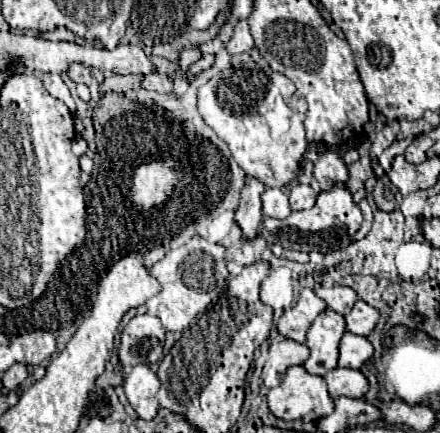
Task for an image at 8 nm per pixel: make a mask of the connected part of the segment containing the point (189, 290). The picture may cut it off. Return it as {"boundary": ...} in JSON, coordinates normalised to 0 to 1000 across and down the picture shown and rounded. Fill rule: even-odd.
{"boundary":[[[439,545],[425,564],[384,577],[361,605],[343,614],[343,637],[366,656],[366,674],[330,697],[334,725],[357,730],[380,767],[416,767],[430,748],[457,730],[470,707],[516,670],[516,619],[511,577],[498,564],[475,564],[457,545]]]}

